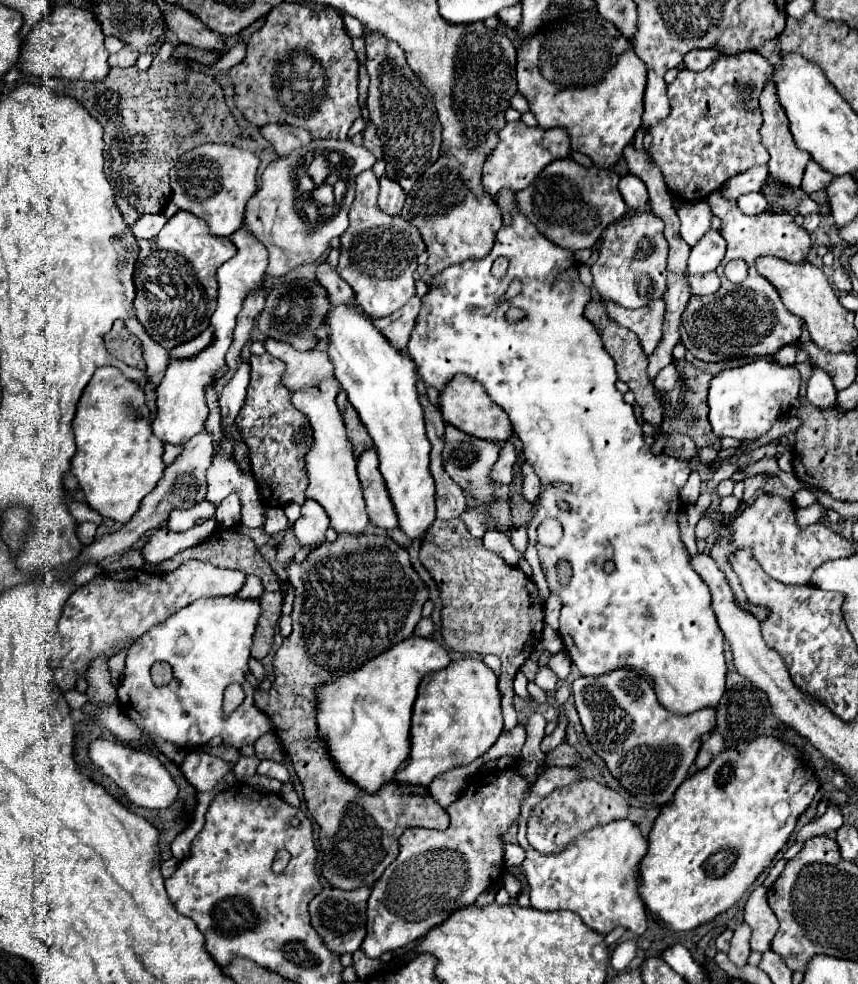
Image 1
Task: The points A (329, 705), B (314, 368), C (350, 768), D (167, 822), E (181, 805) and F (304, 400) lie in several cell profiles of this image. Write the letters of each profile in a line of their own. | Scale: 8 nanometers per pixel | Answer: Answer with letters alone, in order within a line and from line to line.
A C
B
D E
F

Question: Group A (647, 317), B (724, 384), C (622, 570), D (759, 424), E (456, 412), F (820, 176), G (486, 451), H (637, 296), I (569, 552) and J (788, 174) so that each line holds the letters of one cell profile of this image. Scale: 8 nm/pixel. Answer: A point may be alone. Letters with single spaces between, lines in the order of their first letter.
A
B D
C I
E
F
G
H
J

